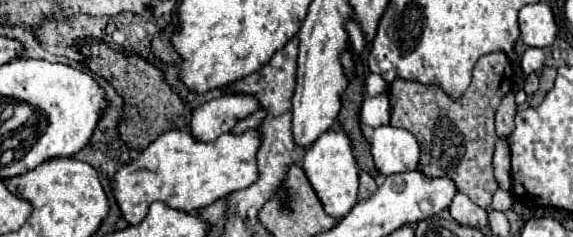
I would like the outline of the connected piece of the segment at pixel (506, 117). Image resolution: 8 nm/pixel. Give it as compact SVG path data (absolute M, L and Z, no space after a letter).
M508 93L498 111L496 111L496 133L502 139L508 139L514 131L514 115L516 115L516 103L514 103L514 93Z

